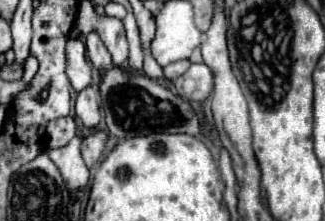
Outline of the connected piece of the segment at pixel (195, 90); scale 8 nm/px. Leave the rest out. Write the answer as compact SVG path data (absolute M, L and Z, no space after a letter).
M193 63L179 79L175 79L175 89L179 97L191 101L205 101L211 87L213 75L205 63Z

